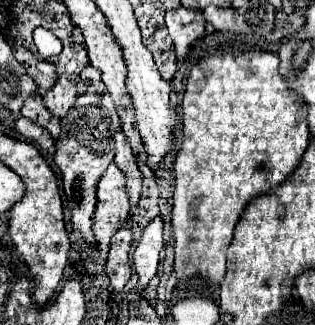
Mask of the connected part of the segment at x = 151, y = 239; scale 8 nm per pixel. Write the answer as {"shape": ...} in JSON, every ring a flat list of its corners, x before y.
{"shape":[[156,216,142,232,142,238,134,252,134,268,138,274,138,284,142,288,148,286,150,278,158,272,160,262,160,248,162,248,162,218]]}

